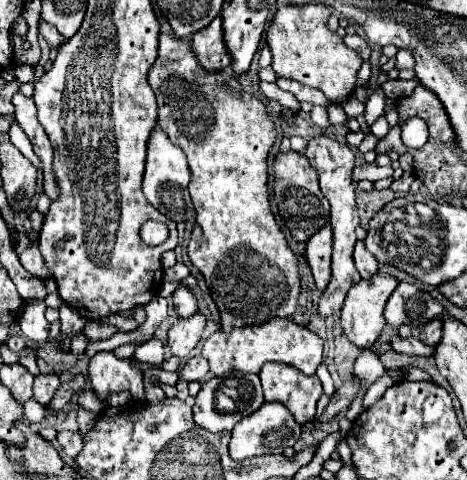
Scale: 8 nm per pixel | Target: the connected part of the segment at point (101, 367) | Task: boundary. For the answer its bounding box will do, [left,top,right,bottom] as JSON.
[88,351,144,401]

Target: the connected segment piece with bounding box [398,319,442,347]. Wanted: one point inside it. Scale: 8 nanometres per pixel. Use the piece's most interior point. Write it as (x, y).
(430, 334)

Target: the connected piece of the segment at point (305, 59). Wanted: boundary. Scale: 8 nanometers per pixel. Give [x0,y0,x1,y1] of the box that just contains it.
[266,3,364,105]

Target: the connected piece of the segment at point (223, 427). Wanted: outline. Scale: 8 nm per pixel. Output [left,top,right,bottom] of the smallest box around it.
[192,377,244,433]

